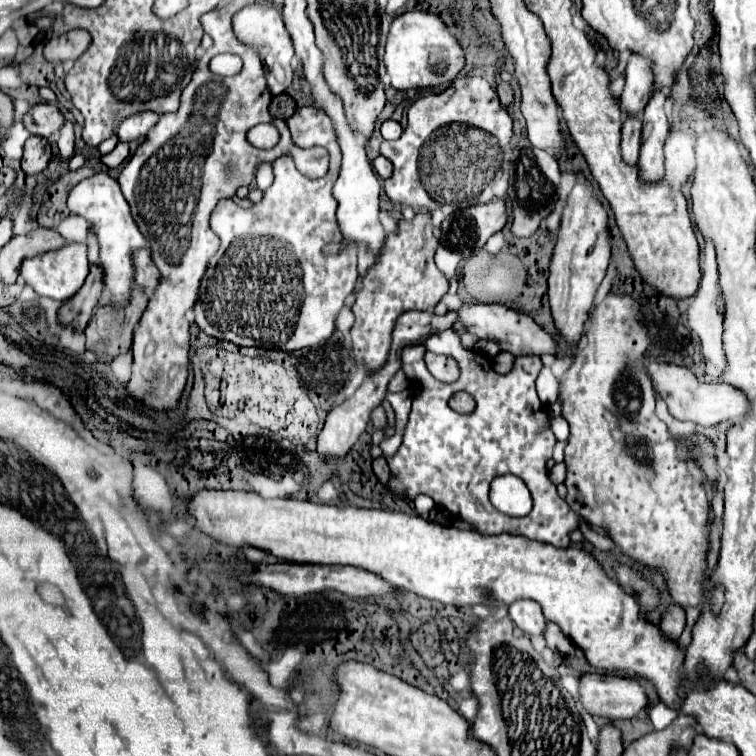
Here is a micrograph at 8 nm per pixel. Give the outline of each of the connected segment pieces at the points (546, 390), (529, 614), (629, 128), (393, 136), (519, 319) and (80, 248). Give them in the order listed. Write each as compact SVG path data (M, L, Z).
M544 366L538 374L538 380L536 380L536 388L538 388L538 396L540 400L550 406L558 400L558 388L560 388L560 382L558 378L552 374L552 370L548 366Z
M516 600L508 606L508 614L512 622L526 634L538 636L544 632L546 618L540 610L540 606L534 600Z
M626 116L624 126L622 126L622 156L628 164L638 162L638 152L640 152L640 132L642 132L642 120Z
M386 120L382 124L382 138L384 140L398 140L402 136L402 126L396 120Z
M468 302L458 308L458 322L466 328L468 334L474 334L476 338L486 338L498 342L498 346L512 356L528 356L528 354L544 354L556 352L556 342L550 334L546 334L528 314L510 310L506 306L486 306L480 302Z
M70 242L58 250L50 250L46 254L28 258L22 262L20 268L20 276L24 278L24 282L28 286L34 288L34 292L38 296L46 296L58 302L68 300L70 296L74 296L78 292L78 288L84 284L86 276L88 276L90 264L88 264L88 246L86 244L78 244L78 242Z

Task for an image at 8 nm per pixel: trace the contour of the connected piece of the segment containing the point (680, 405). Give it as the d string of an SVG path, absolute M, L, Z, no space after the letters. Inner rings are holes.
M660 364L660 370L652 376L652 382L660 396L666 400L668 410L678 420L690 420L698 426L718 426L722 422L738 422L748 414L748 398L736 386L726 382L700 382L688 368L676 364Z

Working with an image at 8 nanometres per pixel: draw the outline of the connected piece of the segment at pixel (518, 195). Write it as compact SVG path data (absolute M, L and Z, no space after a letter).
M526 136L518 140L514 154L516 154L516 160L510 172L510 188L508 188L508 200L512 206L510 230L516 238L530 238L540 228L542 220L546 220L552 214L558 202L558 186L560 186L562 172L560 172L558 160L550 152L532 146Z

